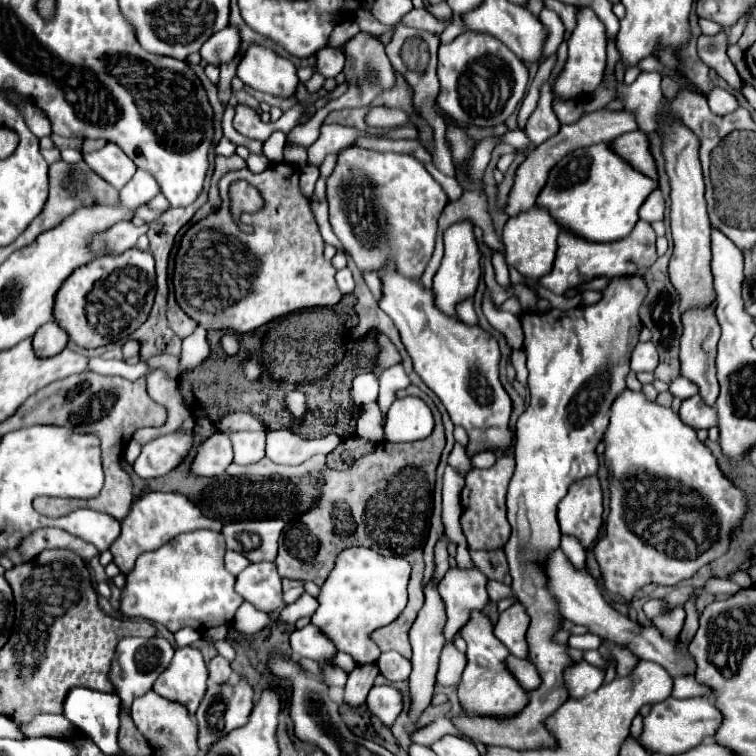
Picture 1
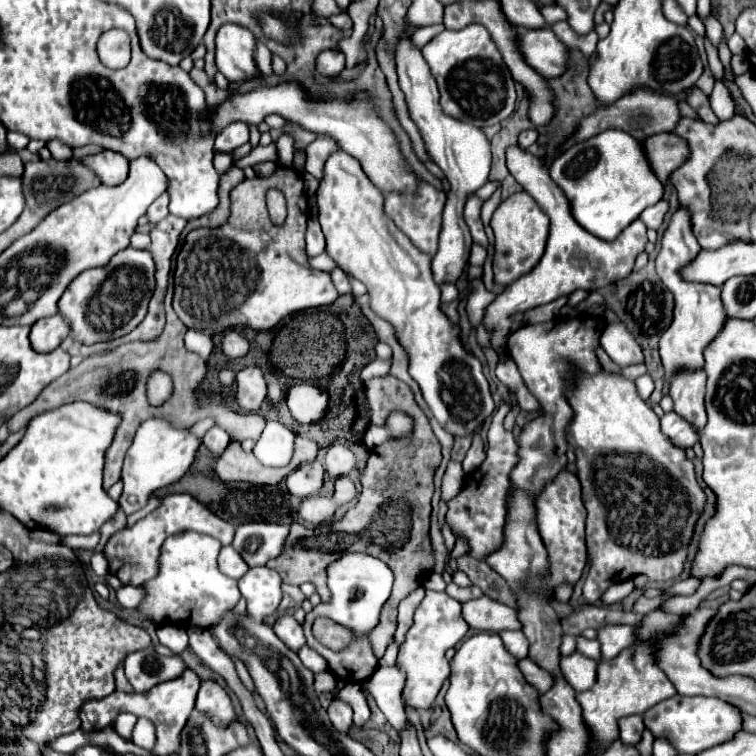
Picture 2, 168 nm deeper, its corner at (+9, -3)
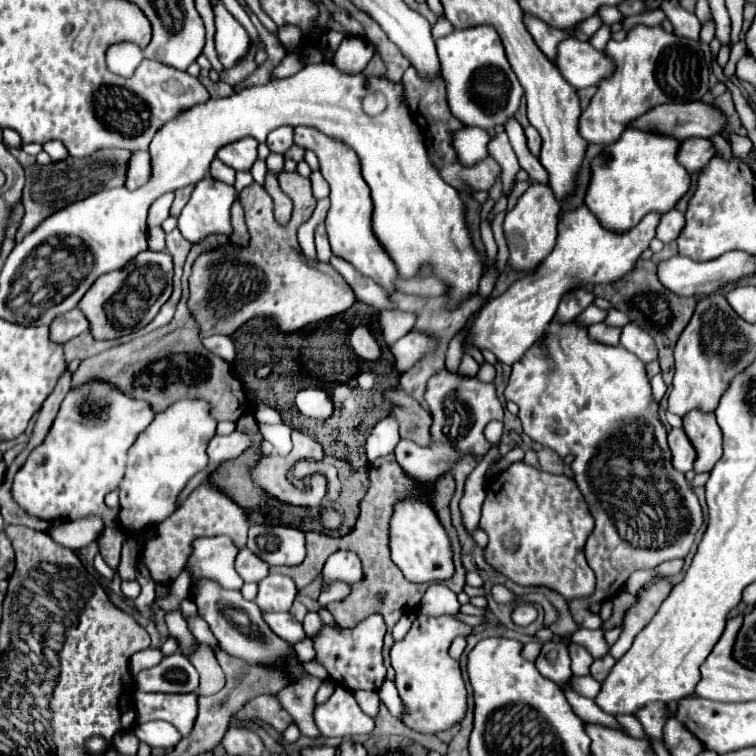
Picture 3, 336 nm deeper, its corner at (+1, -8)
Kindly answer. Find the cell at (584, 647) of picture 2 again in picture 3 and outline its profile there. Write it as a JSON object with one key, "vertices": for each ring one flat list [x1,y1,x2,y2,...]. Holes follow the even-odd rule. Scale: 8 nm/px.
{"vertices":[[606,654,606,656,602,656,602,658,598,658,598,660,594,660,592,662,592,666,590,666,590,674,592,674,592,678,596,678,598,682,602,682,604,680,604,676,610,672,610,668,614,666,614,658,612,658,612,654]]}

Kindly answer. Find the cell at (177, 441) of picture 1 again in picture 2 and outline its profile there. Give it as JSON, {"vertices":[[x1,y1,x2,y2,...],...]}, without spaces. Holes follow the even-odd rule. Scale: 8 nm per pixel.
{"vertices":[[146,419,138,427,134,441,124,459,124,467,122,467,124,491,118,499,122,511,130,515,142,509,156,489,166,487,178,481,180,477,184,477,196,459,198,447,200,447,200,439,192,435,188,429,178,429,168,419]]}

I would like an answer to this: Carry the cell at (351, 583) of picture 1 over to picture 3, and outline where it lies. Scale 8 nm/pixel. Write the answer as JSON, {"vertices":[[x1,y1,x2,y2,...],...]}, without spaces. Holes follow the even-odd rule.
{"vertices":[[380,614,366,616,354,628,324,624,318,634,312,636,316,648,316,660,328,670,330,678,336,680,346,690,380,690,386,668,382,664,382,640,386,634,386,624]]}

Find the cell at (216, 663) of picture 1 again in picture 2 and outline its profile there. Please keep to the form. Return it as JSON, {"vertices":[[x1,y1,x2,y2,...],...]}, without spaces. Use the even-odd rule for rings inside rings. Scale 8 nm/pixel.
{"vertices":[[204,681,200,685,198,699,196,699,196,709,200,713,210,715,212,719,216,719,222,727,228,727,232,721,238,719,226,689,216,681]]}

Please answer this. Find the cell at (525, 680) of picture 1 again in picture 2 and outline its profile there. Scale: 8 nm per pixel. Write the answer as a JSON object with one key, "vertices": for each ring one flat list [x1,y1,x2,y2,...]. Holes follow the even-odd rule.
{"vertices":[[528,657,522,659,522,661,518,663,518,667,520,667,520,671,526,675,526,681,528,681,530,685,534,685,540,693,546,693,546,691,554,685,554,677,550,675,550,671,538,667,536,663,532,663,532,659,528,659]]}

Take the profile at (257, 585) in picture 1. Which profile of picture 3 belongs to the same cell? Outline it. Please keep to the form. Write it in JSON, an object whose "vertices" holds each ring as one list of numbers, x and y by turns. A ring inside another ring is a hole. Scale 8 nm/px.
{"vertices":[[268,574,258,582,258,596,254,602,262,612,288,612,296,592,298,590,292,578,282,574]]}

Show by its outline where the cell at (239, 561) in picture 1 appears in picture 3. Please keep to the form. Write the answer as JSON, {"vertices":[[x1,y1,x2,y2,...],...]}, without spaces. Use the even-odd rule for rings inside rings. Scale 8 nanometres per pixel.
{"vertices":[[242,548,236,556,236,570,244,582,258,582,266,578,268,564,258,560,258,556,254,556,248,548]]}

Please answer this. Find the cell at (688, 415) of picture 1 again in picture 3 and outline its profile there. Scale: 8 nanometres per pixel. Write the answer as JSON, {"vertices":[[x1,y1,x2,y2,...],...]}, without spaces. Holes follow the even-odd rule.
{"vertices":[[672,428,668,432,668,446,672,450,672,464,680,472,688,472,694,466,696,450,690,444,686,432,682,428]]}

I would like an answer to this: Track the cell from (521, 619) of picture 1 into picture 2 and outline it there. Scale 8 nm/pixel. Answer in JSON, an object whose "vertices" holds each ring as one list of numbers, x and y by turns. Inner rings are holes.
{"vertices":[[502,631,500,633,502,641,504,641,504,647,518,659,524,659,528,655,528,639,522,631]]}

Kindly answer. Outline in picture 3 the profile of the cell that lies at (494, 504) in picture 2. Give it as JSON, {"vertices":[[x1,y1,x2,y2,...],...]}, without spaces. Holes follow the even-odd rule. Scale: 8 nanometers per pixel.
{"vertices":[[520,460,512,462,504,472,488,478,486,492,488,494,482,504,480,528,488,534,488,548,484,558,492,568,520,586,544,586,558,592,566,600,586,598,594,592,594,572,584,558,584,544,594,528,594,518,590,516,586,500,572,478,542,472,540,468]]}

